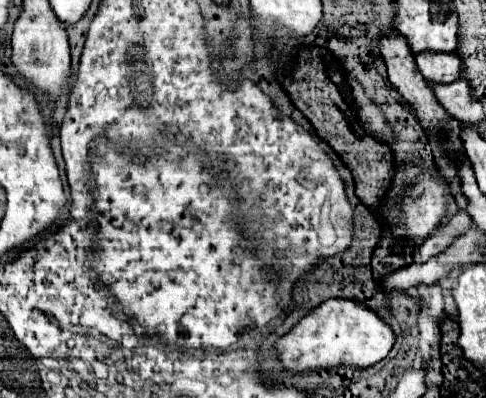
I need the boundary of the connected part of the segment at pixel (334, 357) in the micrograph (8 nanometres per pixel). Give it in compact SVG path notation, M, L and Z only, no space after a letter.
M327 300L303 316L287 334L283 334L275 342L275 352L285 370L295 374L311 374L319 368L373 366L389 354L393 342L393 330L365 304L353 300Z

